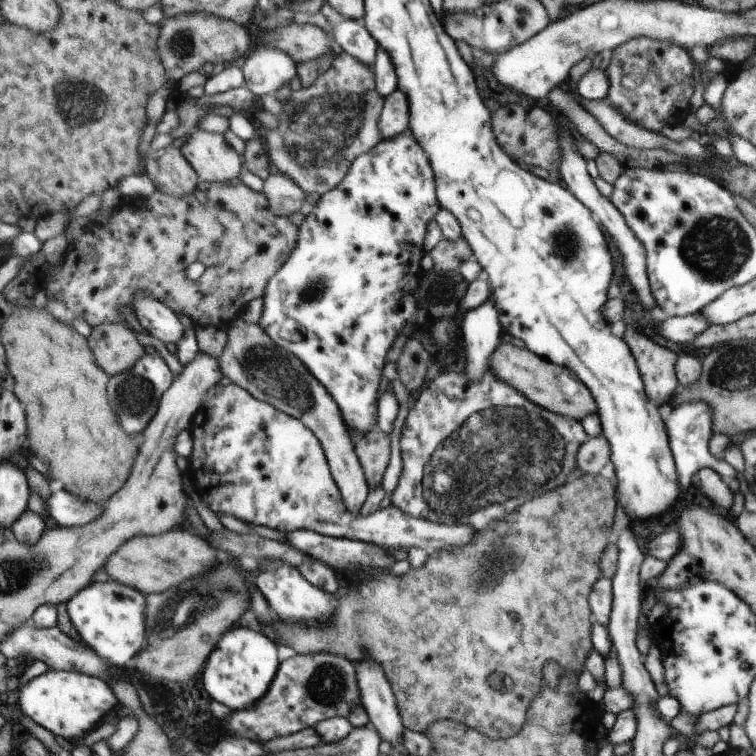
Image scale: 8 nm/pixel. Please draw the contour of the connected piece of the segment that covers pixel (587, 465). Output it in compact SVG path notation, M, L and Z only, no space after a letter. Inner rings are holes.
M602 437L588 438L577 452L576 466L590 475L610 470L609 443Z

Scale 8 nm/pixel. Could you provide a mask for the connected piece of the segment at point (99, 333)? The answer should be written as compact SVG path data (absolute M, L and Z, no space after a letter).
M117 323L96 326L88 341L97 364L111 377L131 369L144 354L133 332Z

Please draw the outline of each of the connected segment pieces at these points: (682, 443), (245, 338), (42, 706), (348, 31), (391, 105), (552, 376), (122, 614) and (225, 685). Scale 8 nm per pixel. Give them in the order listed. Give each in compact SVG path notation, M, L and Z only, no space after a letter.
M704 402L681 403L679 406L673 407L664 425L666 445L669 446L671 457L675 460L678 481L682 485L683 492L687 492L687 488L691 484L691 475L703 467L714 470L724 483L735 478L735 470L726 461L715 459L707 451L707 440L713 432L710 408Z
M235 319L231 326L226 328L227 340L219 358L216 359L217 368L221 376L229 378L230 382L242 387L253 398L261 402L274 406L277 410L299 419L303 426L308 427L318 437L322 445L322 450L326 455L326 462L329 464L330 474L341 494L342 502L352 515L359 515L359 508L366 499L369 484L366 482L365 472L354 453L354 445L348 436L347 428L343 424L341 412L338 405L330 397L325 387L308 371L303 362L289 351L284 351L283 347L277 346L266 332L258 324L248 324L242 319Z
M49 669L26 684L25 688L19 689L19 699L17 700L19 712L29 716L54 735L62 736L67 740L81 739L83 734L87 734L89 730L93 730L99 724L101 716L109 714L115 705L119 704L110 683L77 670L55 671Z
M341 20L333 28L332 39L337 49L359 59L362 63L373 66L378 44L358 20Z
M397 88L384 98L384 102L378 118L378 129L381 138L388 139L408 128L409 110L405 94Z
M502 340L490 354L489 369L494 375L509 386L515 387L526 395L532 403L555 414L580 421L587 414L596 414L597 403L590 395L586 385L568 367L560 367L551 361L539 358L534 352L525 348L515 348L511 344L503 344Z
M113 580L93 582L78 592L69 602L68 611L75 626L74 633L100 657L116 667L125 668L125 662L137 655L145 645L146 599L140 592Z
M233 626L219 637L213 650L207 655L201 672L201 686L212 700L230 710L241 710L247 708L251 702L259 702L265 696L279 666L276 645L261 631Z

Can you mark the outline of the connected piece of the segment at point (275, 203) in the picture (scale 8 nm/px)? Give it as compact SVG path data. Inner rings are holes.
M273 169L262 182L260 192L269 203L269 210L279 217L288 217L292 212L297 212L305 202L301 188Z

